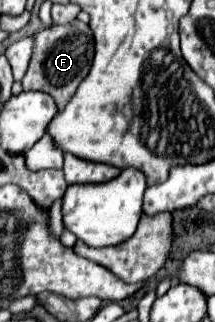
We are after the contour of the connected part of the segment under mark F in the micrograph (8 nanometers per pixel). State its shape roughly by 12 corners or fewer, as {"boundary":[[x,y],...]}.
{"boundary":[[73,20],[35,34],[23,90],[63,110],[93,60],[93,32]]}

